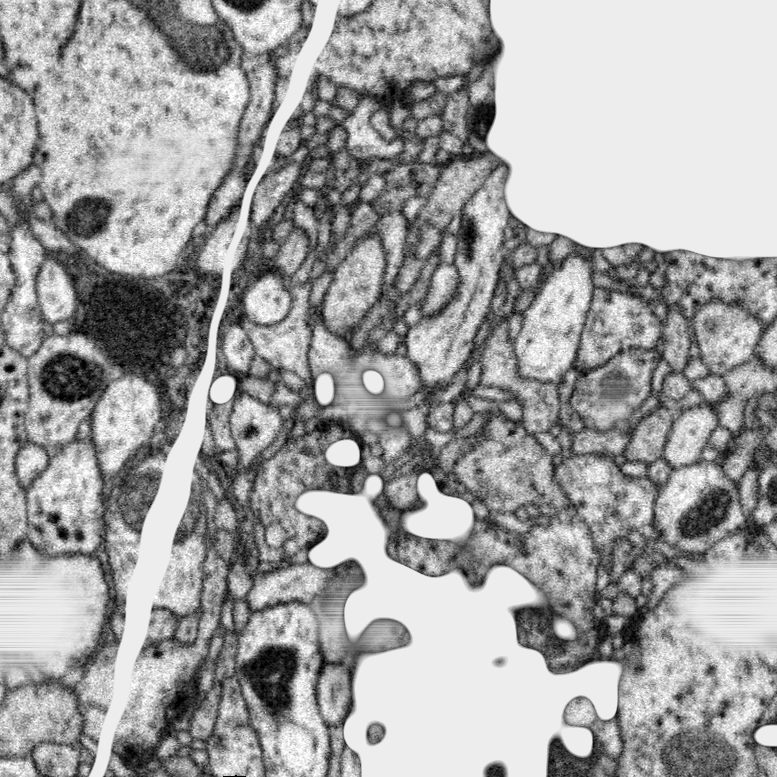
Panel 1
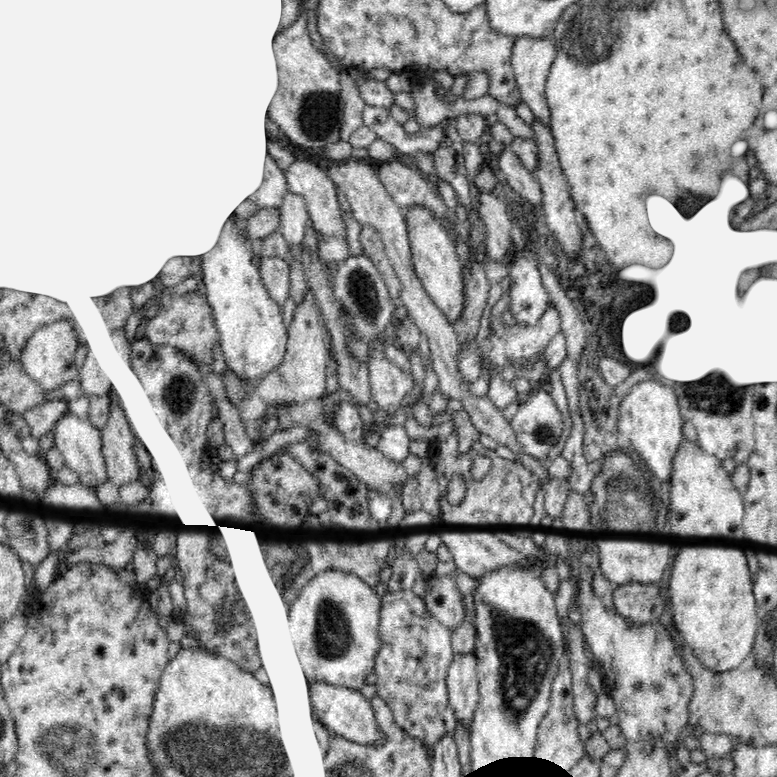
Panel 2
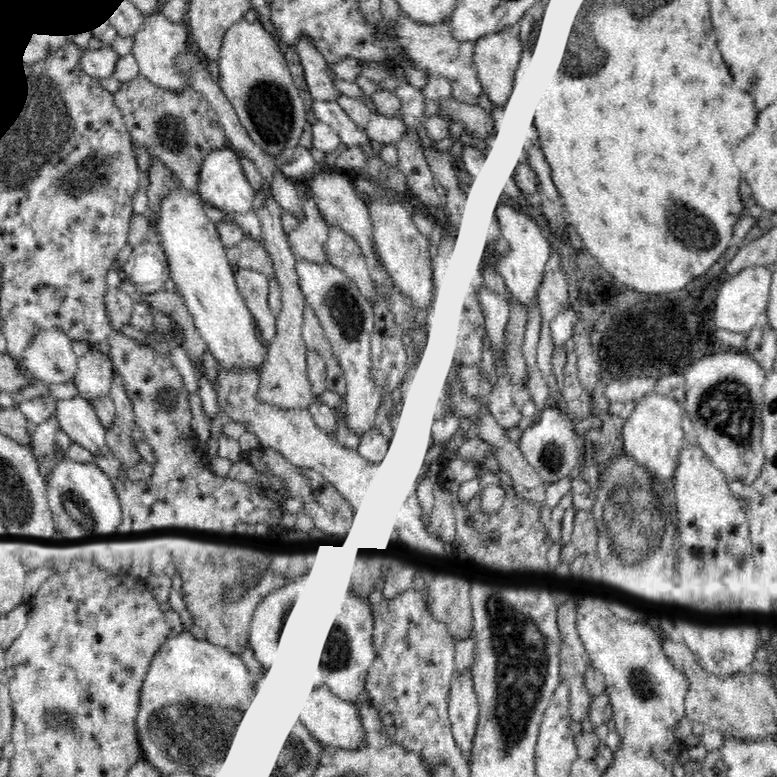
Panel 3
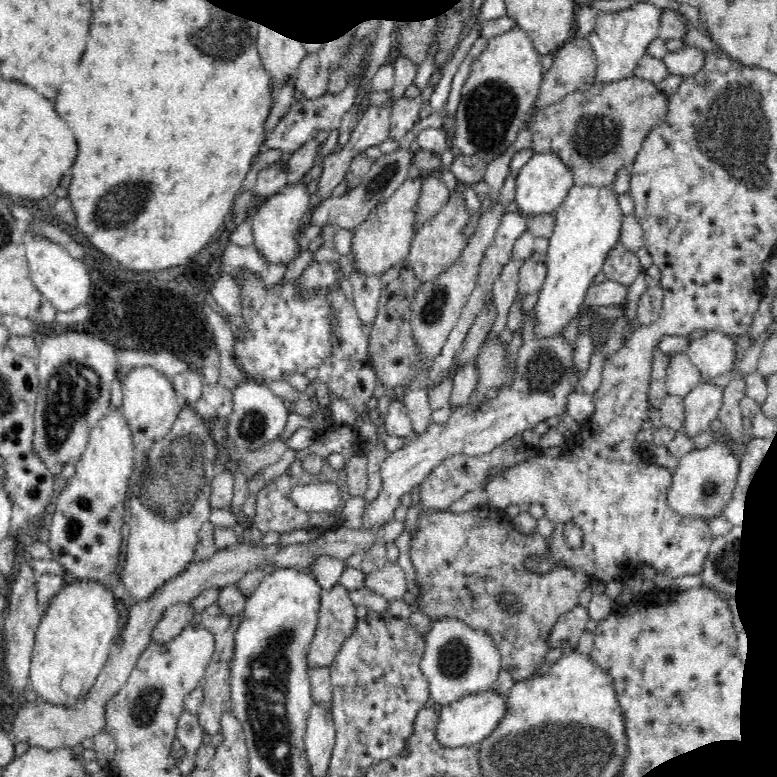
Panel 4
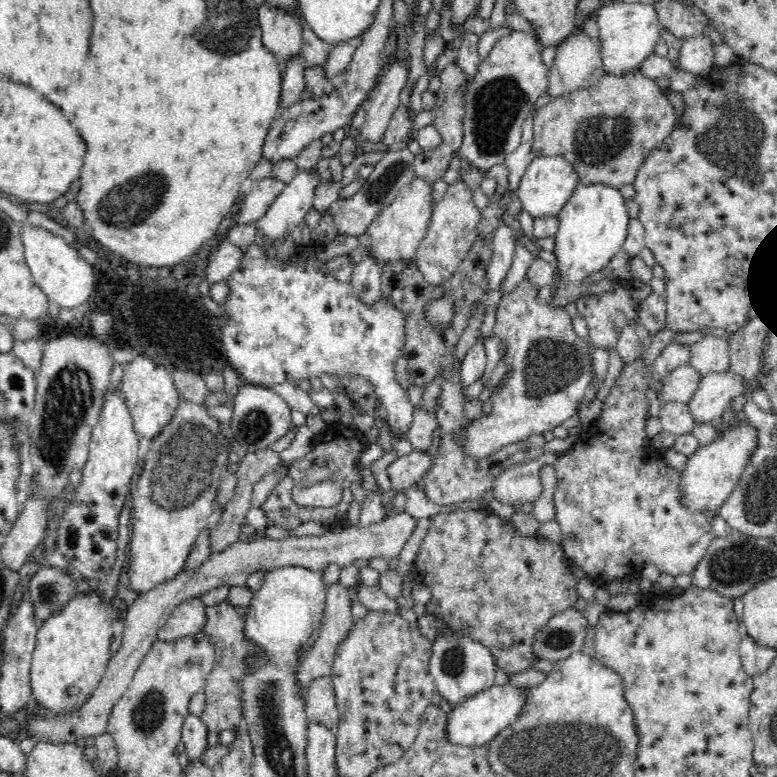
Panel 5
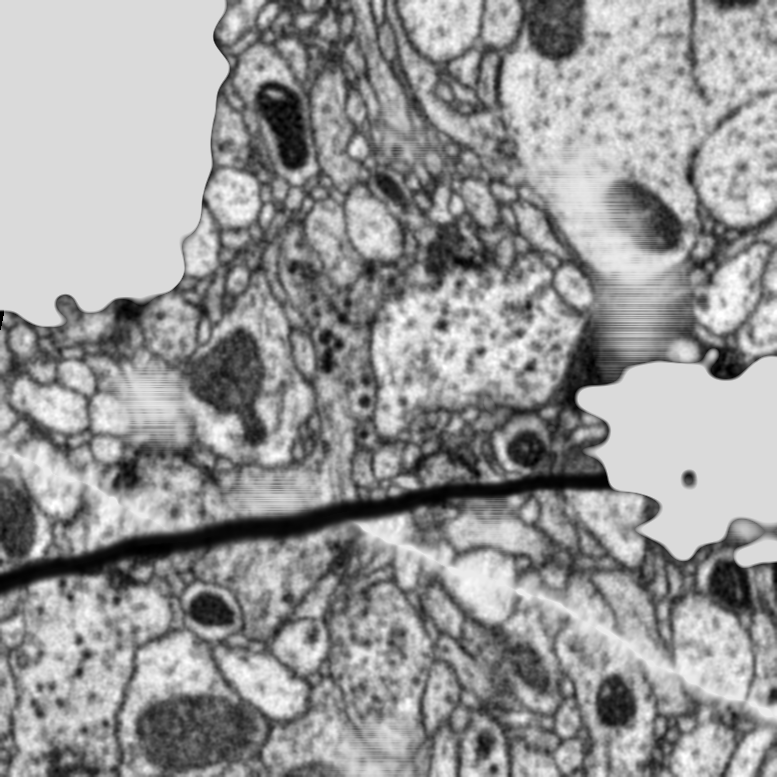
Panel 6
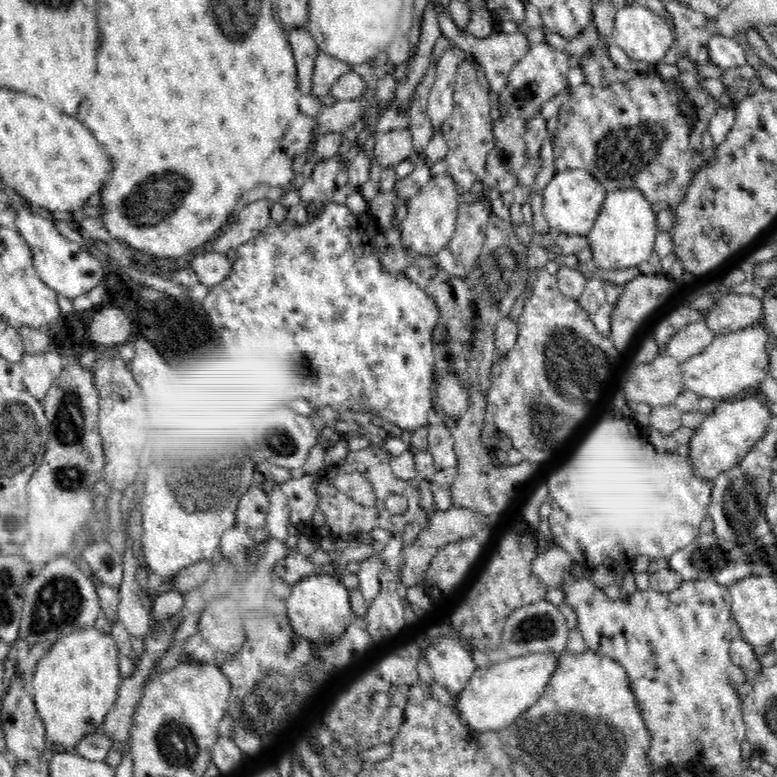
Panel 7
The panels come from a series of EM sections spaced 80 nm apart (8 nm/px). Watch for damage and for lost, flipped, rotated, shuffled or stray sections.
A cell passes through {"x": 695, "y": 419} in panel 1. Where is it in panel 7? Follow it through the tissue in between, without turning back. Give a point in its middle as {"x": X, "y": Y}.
{"x": 740, "y": 360}

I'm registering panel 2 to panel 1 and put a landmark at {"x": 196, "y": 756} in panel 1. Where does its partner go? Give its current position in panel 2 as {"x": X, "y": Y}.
{"x": 596, "y": 739}

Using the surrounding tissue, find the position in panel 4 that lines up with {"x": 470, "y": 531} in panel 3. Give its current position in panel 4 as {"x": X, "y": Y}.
{"x": 329, "y": 492}

